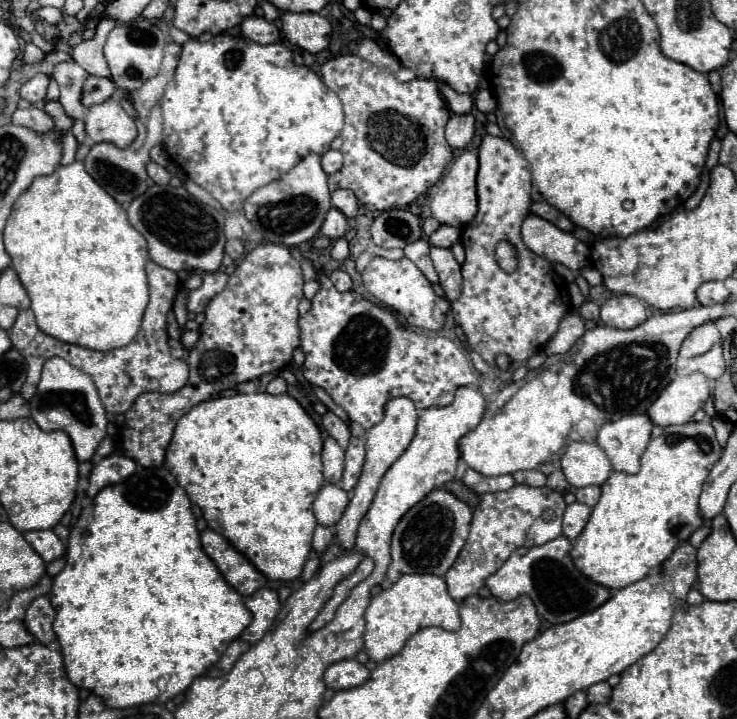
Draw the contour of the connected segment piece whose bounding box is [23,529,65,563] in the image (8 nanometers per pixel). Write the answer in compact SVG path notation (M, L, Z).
M47 529L47 531L27 531L27 533L23 533L23 537L43 557L45 563L49 563L49 561L53 561L53 559L57 559L65 553L61 539L51 529Z

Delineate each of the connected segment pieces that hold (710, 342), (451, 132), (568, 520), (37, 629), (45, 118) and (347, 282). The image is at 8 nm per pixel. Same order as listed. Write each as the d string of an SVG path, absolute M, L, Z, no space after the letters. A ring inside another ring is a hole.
M715 323L699 325L697 329L693 329L685 337L679 355L681 357L697 357L697 355L703 355L703 353L707 353L717 343L717 339L719 339L719 331L717 331Z
M471 113L451 115L445 129L445 139L454 150L461 150L471 143L475 135L475 117Z
M579 501L567 505L565 515L563 515L563 535L569 541L575 541L577 535L583 531L589 515L591 515L591 507L589 505L583 505Z
M37 597L27 607L27 615L25 615L23 623L35 635L37 641L47 645L55 639L55 633L53 633L53 627L51 627L53 619L55 619L55 609L53 609L49 597Z
M29 107L29 109L17 109L13 113L13 125L23 125L35 129L37 133L47 133L53 129L53 119L43 109Z
M335 269L335 271L329 275L329 279L333 281L333 285L335 285L339 291L349 291L349 289L351 289L351 277L349 277L345 271L341 271L341 269Z

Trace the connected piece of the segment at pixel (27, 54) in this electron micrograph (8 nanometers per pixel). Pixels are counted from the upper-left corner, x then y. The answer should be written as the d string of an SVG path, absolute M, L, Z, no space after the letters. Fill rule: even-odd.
M32 43L26 44L22 51L22 60L24 63L33 64L41 61L45 53Z

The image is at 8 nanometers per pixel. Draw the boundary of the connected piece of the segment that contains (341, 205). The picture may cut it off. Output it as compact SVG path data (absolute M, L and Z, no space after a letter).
M337 189L333 193L333 207L337 207L349 219L357 215L357 197L351 189Z

